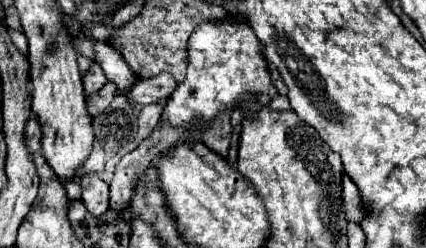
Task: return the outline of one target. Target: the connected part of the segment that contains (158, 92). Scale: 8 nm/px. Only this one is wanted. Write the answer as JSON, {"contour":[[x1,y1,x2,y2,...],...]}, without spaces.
{"contour":[[161,73,153,79,137,79,129,89,129,99,139,105,157,103,161,99,167,99,175,91,177,83,169,73]]}

